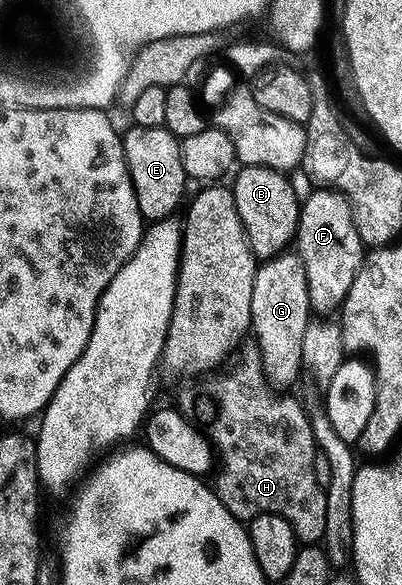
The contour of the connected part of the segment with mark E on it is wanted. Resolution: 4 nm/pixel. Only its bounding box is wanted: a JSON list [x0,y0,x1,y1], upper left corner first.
[122,124,189,223]

